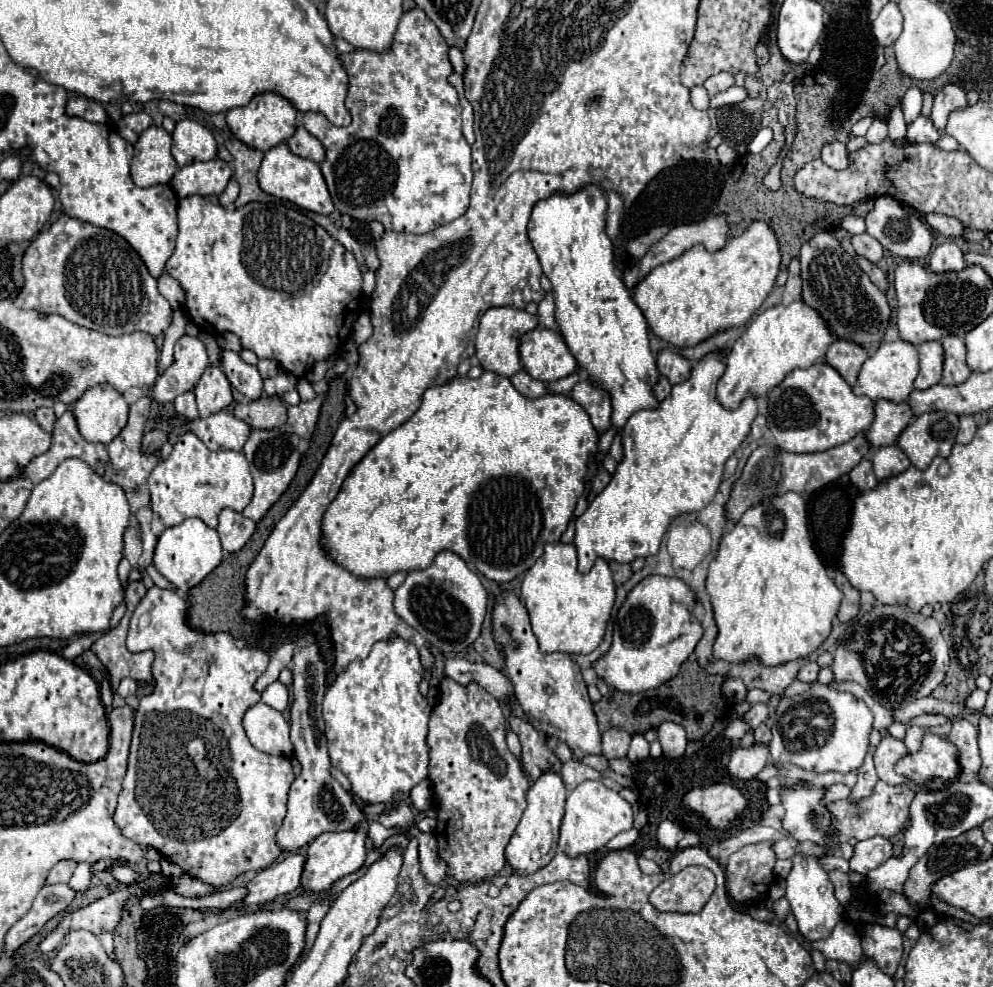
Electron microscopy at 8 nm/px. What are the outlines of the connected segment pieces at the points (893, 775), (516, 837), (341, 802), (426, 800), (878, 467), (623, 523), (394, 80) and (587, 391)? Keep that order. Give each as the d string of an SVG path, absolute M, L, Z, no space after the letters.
M883 736L877 750L875 750L875 768L877 768L877 774L883 782L887 784L905 784L905 778L901 778L893 768L895 768L895 762L901 760L903 756L907 754L907 748L901 740L893 738L893 736Z
M547 770L543 772L537 782L527 790L527 810L523 812L523 818L519 820L519 826L515 828L515 834L511 836L511 842L507 844L505 856L507 862L513 866L517 874L531 874L533 870L539 870L541 866L547 866L557 848L557 836L559 836L559 824L563 818L565 808L565 796L567 788L559 772Z
M317 640L295 650L293 654L293 704L291 704L291 742L295 758L301 762L301 774L295 778L289 790L287 816L277 832L277 844L287 850L299 850L329 830L351 830L357 828L365 816L353 802L351 794L331 776L331 758L325 738L325 720L321 714L321 702L325 696L327 662L321 656Z
M423 780L419 782L413 790L411 790L411 802L417 810L427 810L431 806L431 798L433 798L433 792L431 792L431 784L429 780Z
M885 446L885 448L873 450L871 462L873 462L873 470L879 482L901 474L911 466L909 458L897 446Z
M723 350L705 354L691 370L691 376L671 388L671 396L667 396L657 408L653 410L639 410L635 412L625 428L623 428L623 460L619 462L609 486L595 496L583 516L577 518L575 526L575 548L579 554L579 572L589 572L597 558L617 560L617 562L633 562L635 558L653 556L659 552L659 544L667 526L673 518L689 512L703 510L717 494L725 462L737 452L741 442L747 438L753 420L759 414L757 396L747 396L739 408L729 410L717 402L715 388L725 372L725 358Z
M415 6L401 16L387 52L379 54L373 50L357 50L341 54L341 62L349 74L347 108L353 122L337 128L329 124L323 114L307 112L303 116L305 130L325 148L325 160L319 166L335 208L353 220L377 220L385 226L385 230L409 234L427 234L463 216L469 208L473 182L471 146L461 132L461 104L457 92L447 82L453 66L447 58L447 42L439 28L419 6Z
M583 380L573 386L571 398L577 400L587 410L587 414L591 416L591 422L599 434L603 434L609 428L611 412L613 412L609 392L595 388L589 380Z

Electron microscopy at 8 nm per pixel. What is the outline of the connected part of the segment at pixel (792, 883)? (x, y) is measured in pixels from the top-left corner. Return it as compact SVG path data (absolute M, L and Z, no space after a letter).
M795 854L791 858L793 868L787 876L787 894L785 894L785 898L791 904L791 912L799 924L799 932L811 942L829 938L835 924L843 918L843 906L835 898L835 886L829 880L827 870L819 864L819 858L823 858L823 856Z

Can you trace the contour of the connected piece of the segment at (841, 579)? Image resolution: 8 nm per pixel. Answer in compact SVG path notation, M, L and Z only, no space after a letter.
M837 574L835 584L837 584L837 586L841 588L841 592L843 592L843 600L841 600L841 608L839 608L837 618L839 618L841 622L849 622L849 620L853 620L853 618L857 616L857 612L859 612L859 592L847 582L847 578L845 578L843 574Z

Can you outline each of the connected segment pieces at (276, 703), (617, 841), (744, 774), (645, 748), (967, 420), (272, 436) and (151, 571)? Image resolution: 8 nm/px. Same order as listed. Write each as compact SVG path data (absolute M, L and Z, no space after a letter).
M273 682L269 684L265 690L263 690L263 696L261 696L261 702L283 712L289 704L289 694L287 694L287 688L281 684L281 682Z
M631 828L631 830L627 830L627 832L621 832L621 834L617 834L613 840L609 840L607 842L607 850L623 850L623 848L629 848L635 840L637 840L637 830L635 828Z
M749 746L749 748L737 748L729 762L729 774L739 780L751 780L759 770L765 768L765 762L769 758L767 746Z
M635 734L635 736L633 736L627 758L629 758L631 762L639 762L639 760L649 758L649 742L643 738L643 734Z
M965 414L961 416L961 426L959 426L959 434L957 434L957 442L965 444L965 442L971 442L973 440L973 434L977 430L977 424L973 420L971 414Z
M251 430L251 436L247 438L243 446L243 454L251 466L253 482L255 482L255 494L249 506L243 510L243 514L255 522L259 522L267 510L279 500L279 496L285 492L289 482L295 478L301 450L299 450L299 438L295 434L287 434L283 430Z
M149 566L149 568L147 568L147 574L151 576L151 580L153 580L153 582L155 582L159 588L163 588L163 590L173 590L173 592L177 590L177 588L175 588L175 586L173 586L169 580L165 580L165 578L163 578L163 576L161 576L161 574L159 574L159 572L153 568L153 566Z

